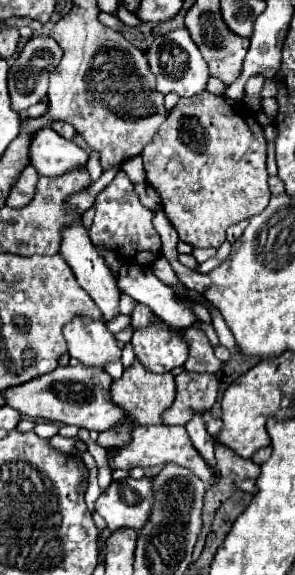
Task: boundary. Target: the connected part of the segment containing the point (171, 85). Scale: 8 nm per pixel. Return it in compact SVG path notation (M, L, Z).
M185 28L173 30L165 36L157 36L151 44L151 48L147 50L147 58L149 58L149 68L157 78L157 92L161 94L177 94L177 96L197 96L201 92L205 92L207 88L207 80L209 80L209 68L197 48L197 44L191 40L189 32Z

